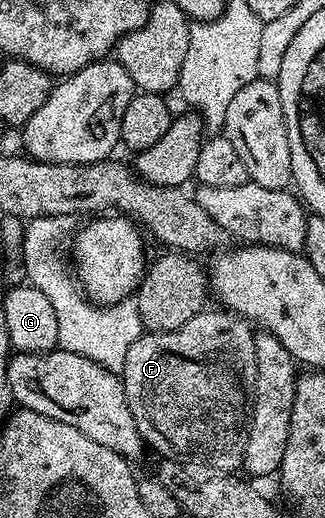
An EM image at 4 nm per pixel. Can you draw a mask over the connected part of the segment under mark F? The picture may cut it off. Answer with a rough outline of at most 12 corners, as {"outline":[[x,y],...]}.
{"outline":[[145,332],[119,375],[158,457],[242,467],[255,332]]}

